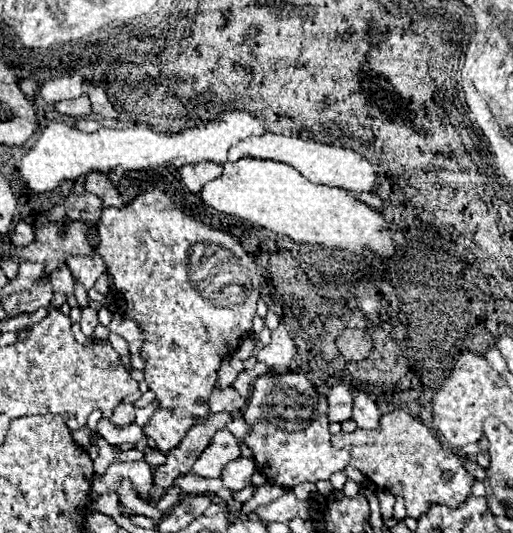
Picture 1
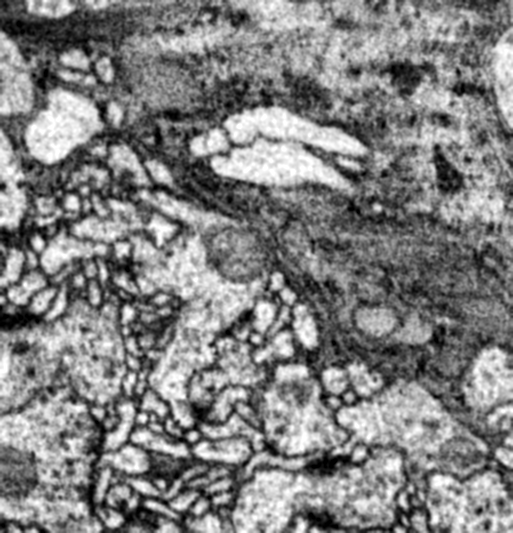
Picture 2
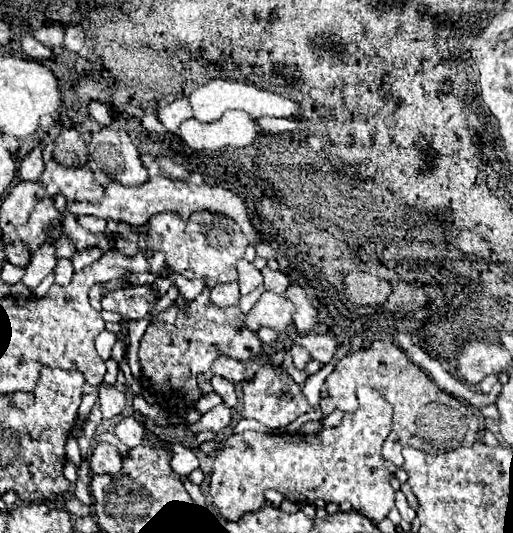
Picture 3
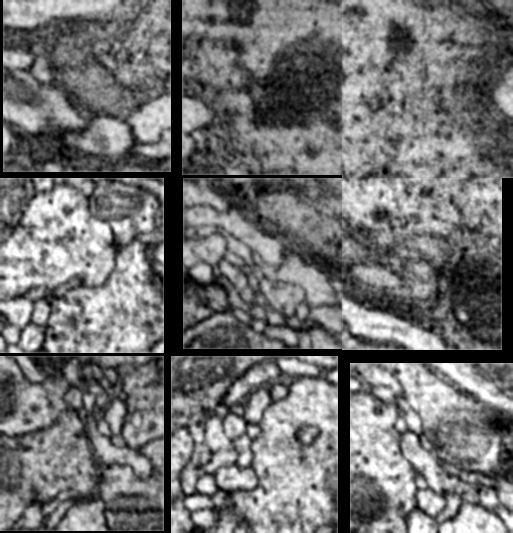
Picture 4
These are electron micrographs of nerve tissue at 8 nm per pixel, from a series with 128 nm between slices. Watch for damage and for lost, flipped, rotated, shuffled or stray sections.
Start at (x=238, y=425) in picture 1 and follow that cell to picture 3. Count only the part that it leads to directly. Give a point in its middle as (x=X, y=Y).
(x=226, y=389)

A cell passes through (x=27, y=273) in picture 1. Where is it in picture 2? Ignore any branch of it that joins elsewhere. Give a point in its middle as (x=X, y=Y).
(x=62, y=250)

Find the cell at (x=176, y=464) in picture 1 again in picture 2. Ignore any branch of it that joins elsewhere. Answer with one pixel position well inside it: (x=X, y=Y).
(x=221, y=409)

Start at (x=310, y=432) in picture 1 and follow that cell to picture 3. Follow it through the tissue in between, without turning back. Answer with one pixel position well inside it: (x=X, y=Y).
(x=272, y=397)

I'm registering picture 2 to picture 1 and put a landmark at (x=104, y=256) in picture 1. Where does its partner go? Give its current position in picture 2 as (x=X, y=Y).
(x=120, y=230)

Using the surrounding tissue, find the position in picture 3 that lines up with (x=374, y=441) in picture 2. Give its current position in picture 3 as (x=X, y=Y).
(x=354, y=418)

